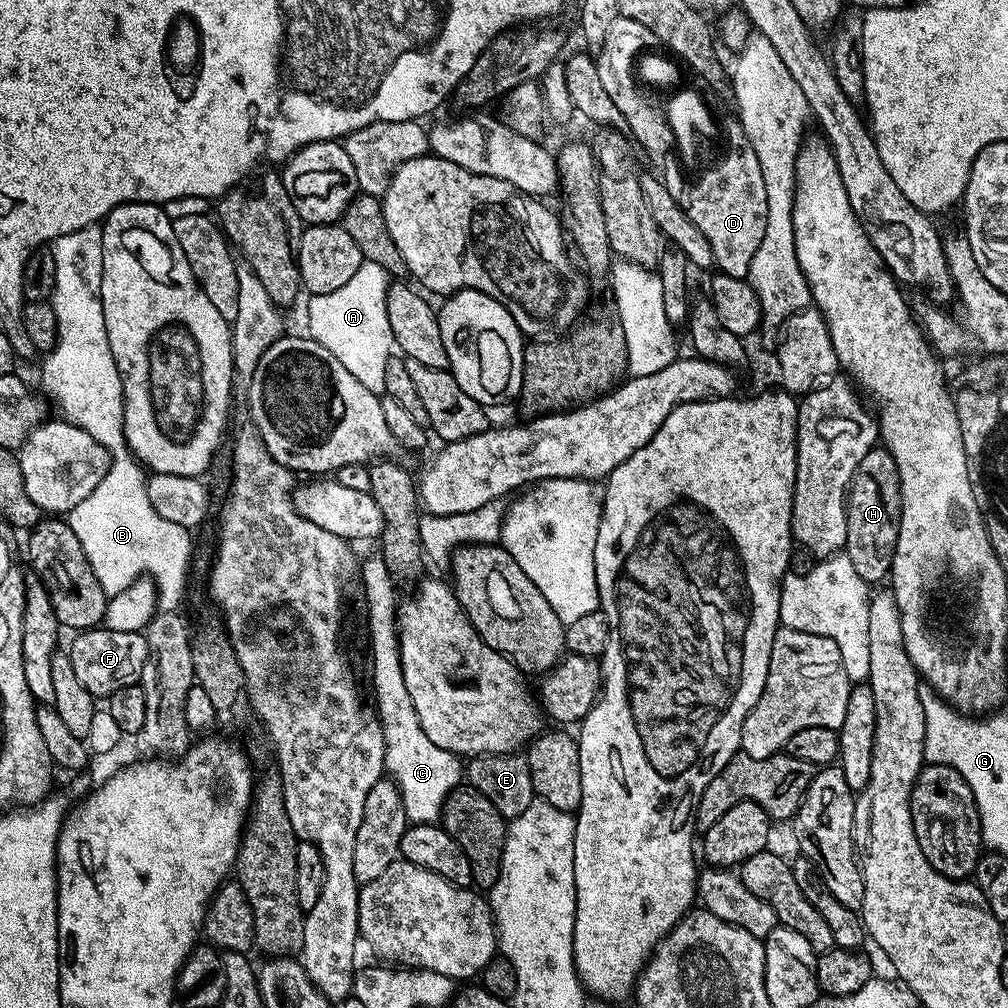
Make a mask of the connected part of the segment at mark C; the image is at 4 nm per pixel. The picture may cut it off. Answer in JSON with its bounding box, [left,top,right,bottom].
[358,551,462,824]

